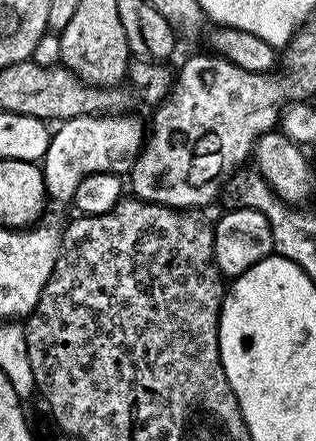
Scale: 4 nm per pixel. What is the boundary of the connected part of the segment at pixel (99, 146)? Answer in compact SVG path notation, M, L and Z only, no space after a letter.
M132 113L113 115L82 115L64 119L54 128L49 149L43 154L41 166L47 194L52 200L70 204L74 190L90 174L111 172L122 176L130 172L145 142L145 123Z

